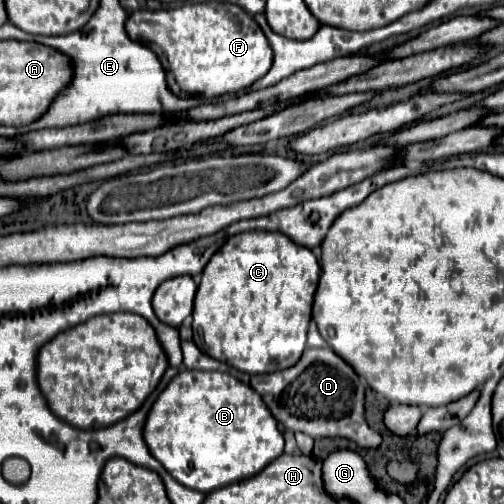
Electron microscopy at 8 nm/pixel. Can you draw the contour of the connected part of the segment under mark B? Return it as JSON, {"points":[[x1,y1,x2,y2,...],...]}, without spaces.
{"points":[[184,370,176,374,152,404,142,428,142,436,150,454,170,472,170,476,174,476,174,480,204,494,258,474,262,468,266,468,266,464,284,452,284,438,278,424,270,416,258,392,222,372]]}

